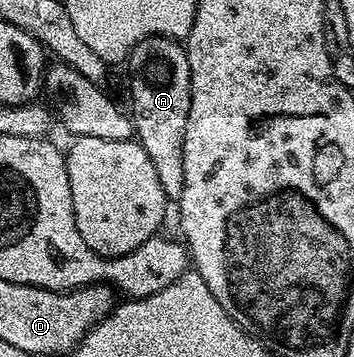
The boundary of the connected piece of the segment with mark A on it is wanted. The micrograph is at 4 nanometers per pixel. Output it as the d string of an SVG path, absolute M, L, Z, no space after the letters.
M150 36L131 50L129 64L136 139L148 158L152 158L156 178L160 178L160 190L164 190L167 201L176 202L184 190L184 130L190 109L190 67L186 49L168 36Z

